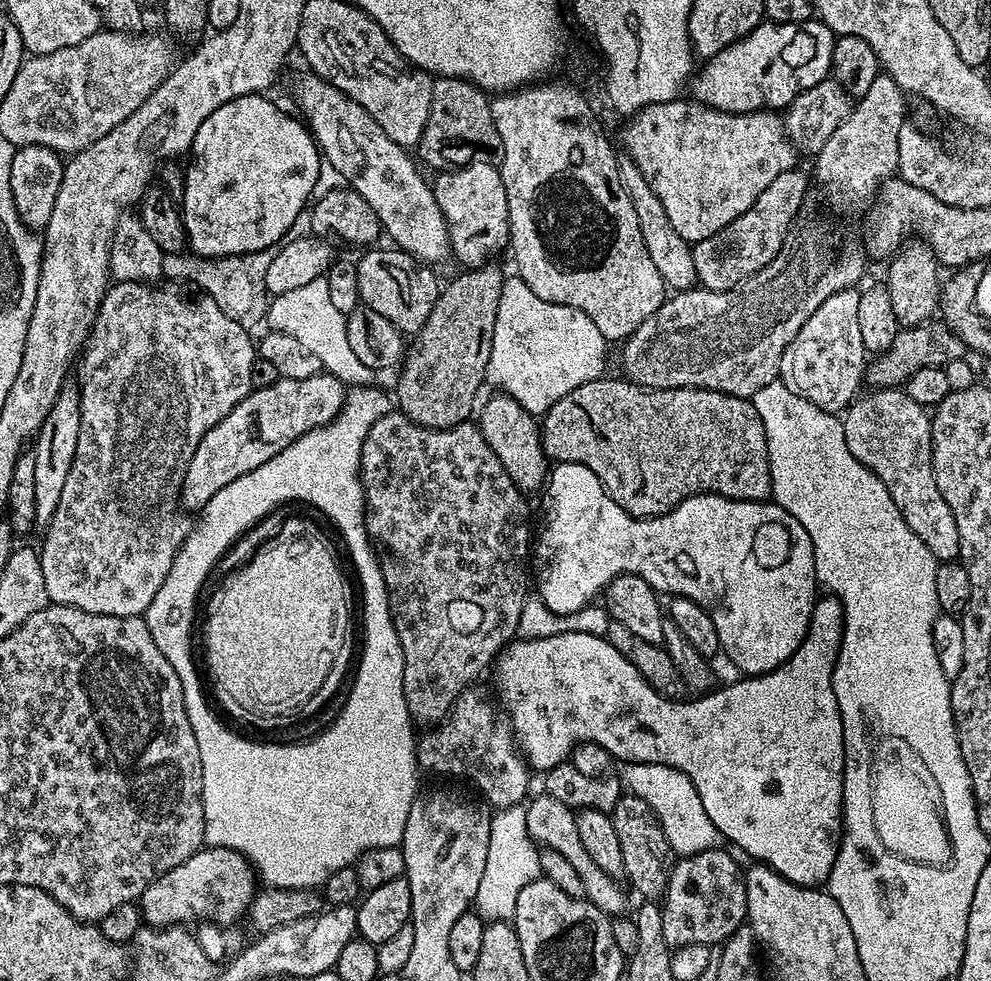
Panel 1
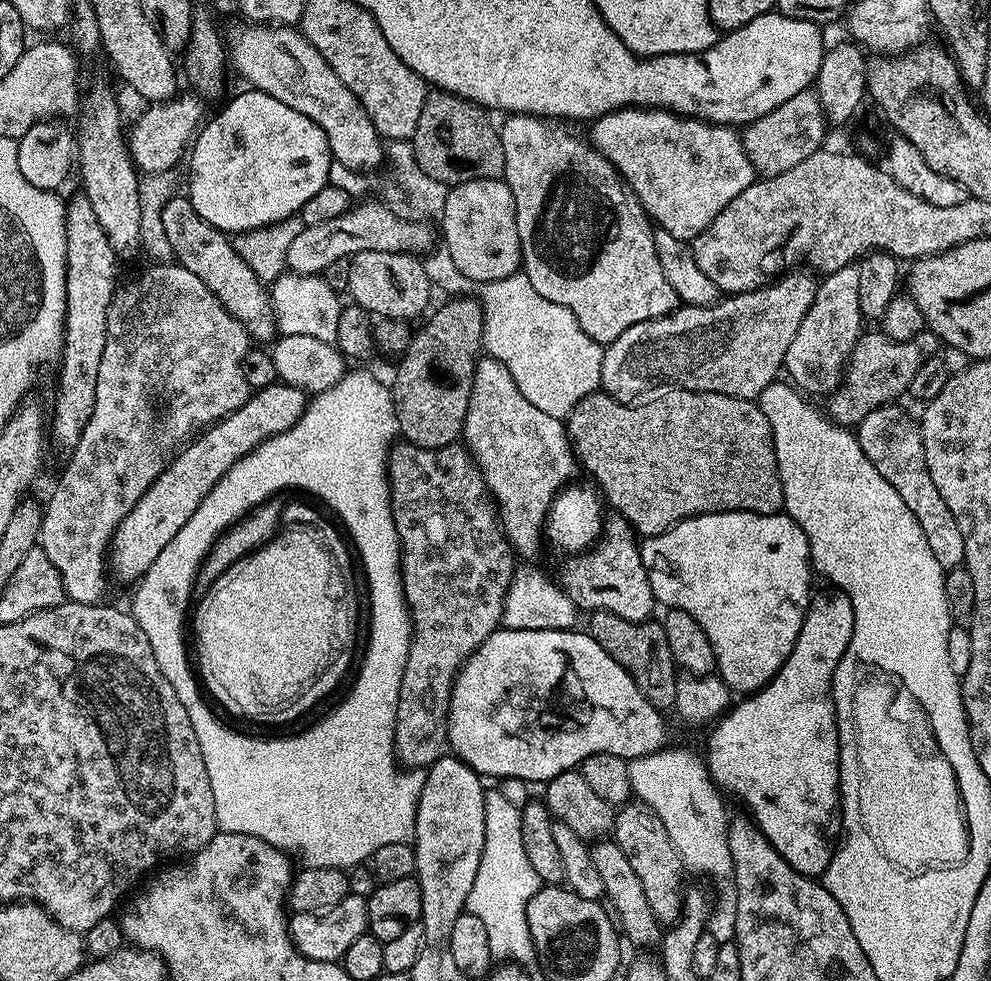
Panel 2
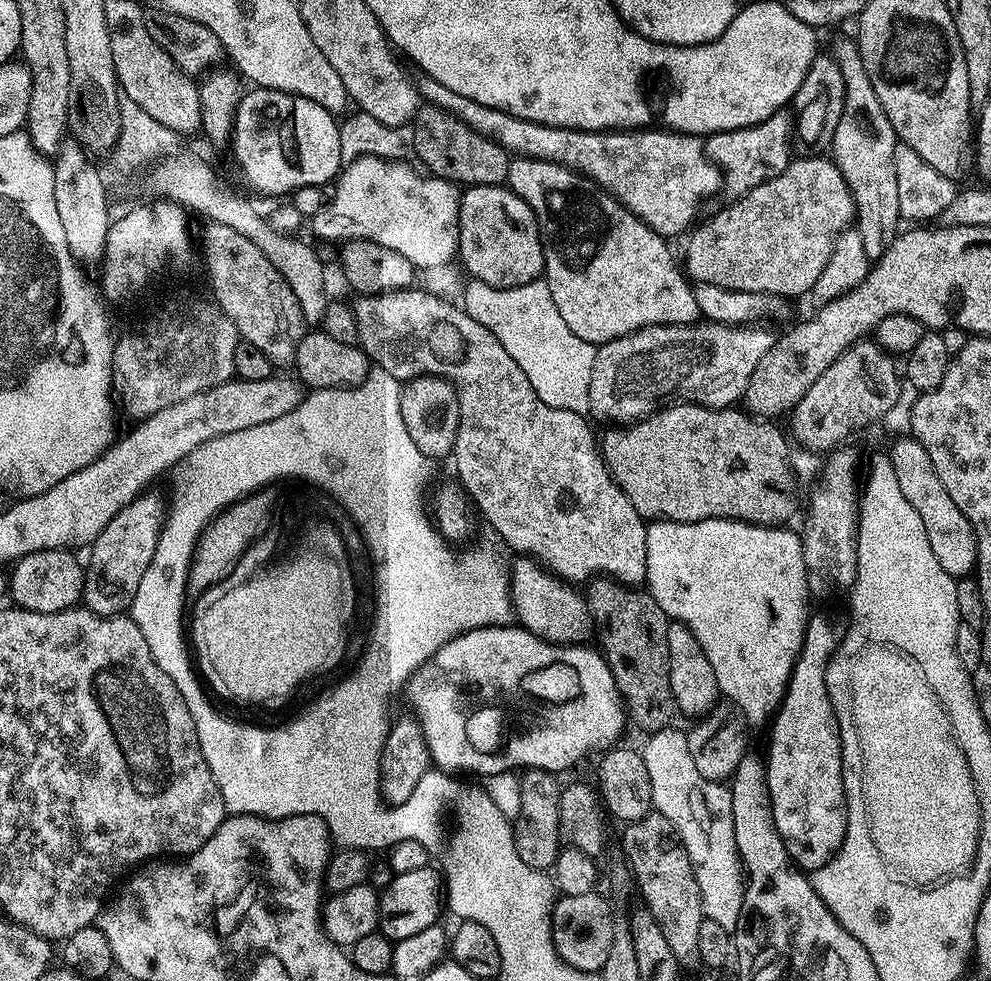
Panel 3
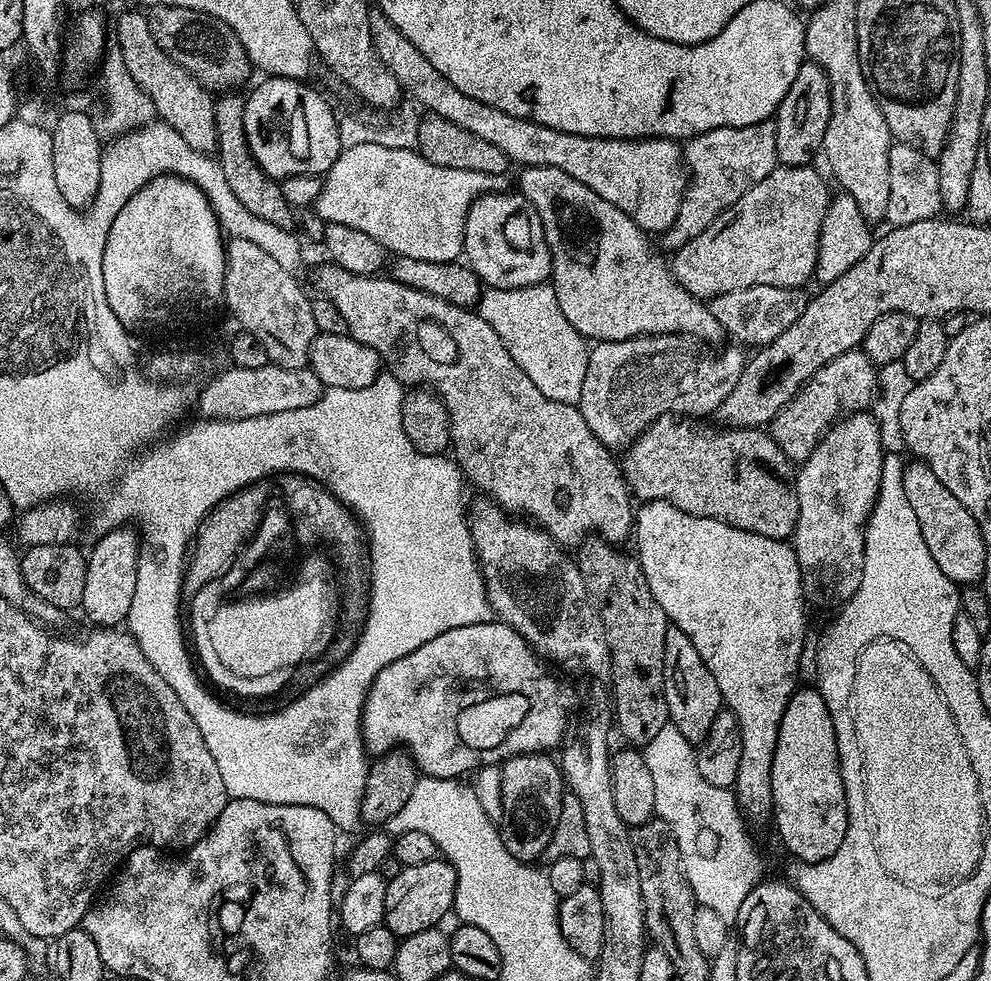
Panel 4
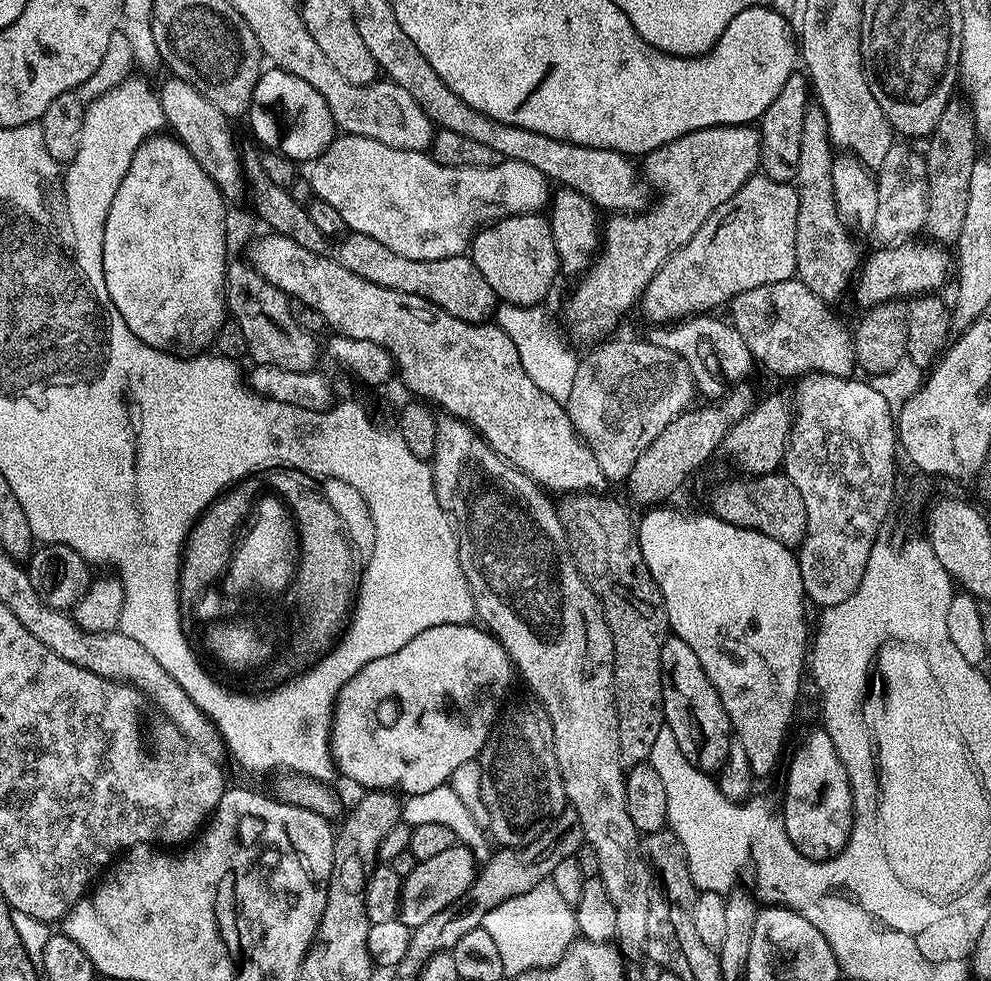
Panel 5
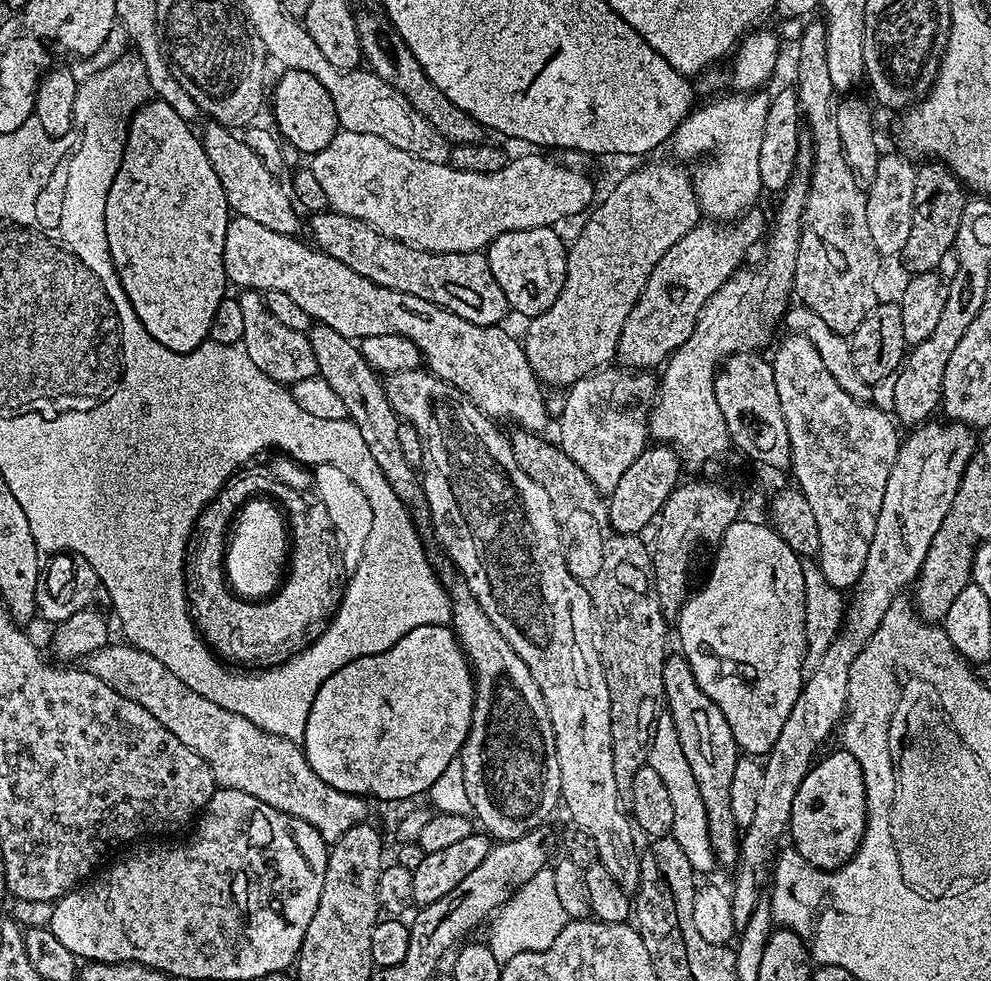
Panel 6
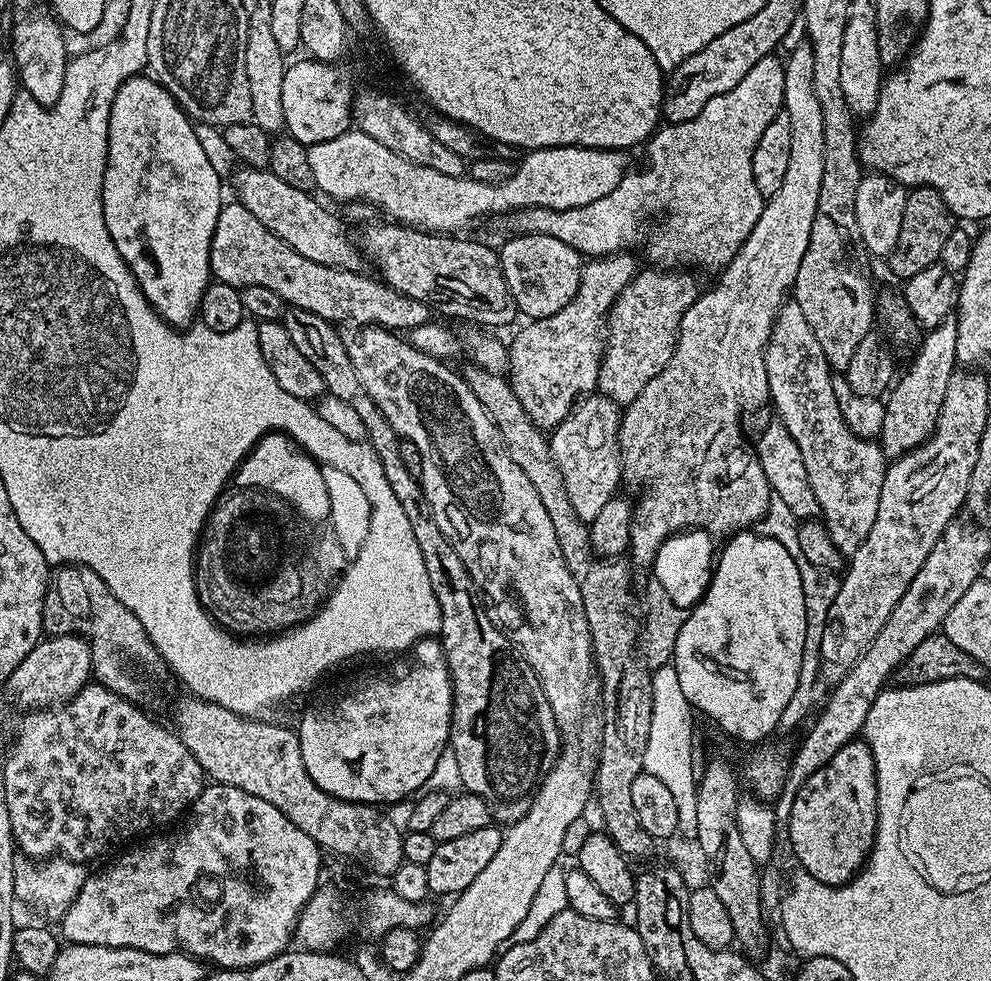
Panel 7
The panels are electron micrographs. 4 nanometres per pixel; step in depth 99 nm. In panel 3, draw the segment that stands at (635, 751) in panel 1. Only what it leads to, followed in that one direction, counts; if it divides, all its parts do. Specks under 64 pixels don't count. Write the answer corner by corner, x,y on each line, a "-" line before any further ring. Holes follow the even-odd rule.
809,615
802,650
788,679
788,690
771,721
772,741
768,744
768,758
766,756
768,789
776,835
782,838
793,864
808,874
817,872
819,868
826,866
826,862
830,862
830,858
842,846
848,825
848,799
844,793
840,727
834,714
834,706
830,702
830,694
826,690
826,670
832,655
838,650
841,635
841,625
839,628
830,617
-
505,626
502,628
470,628
467,629
463,634
457,634
447,641
444,645
432,655
432,658
426,661
425,664
421,665
420,669
412,675
411,680
408,681
406,685
406,692
412,695
412,700
416,704
415,713
418,715
420,725
424,731
424,737
428,743
428,749
432,755
432,764
435,765
437,769
443,770
449,774
460,774
456,772
477,772
480,778
485,778
490,775
498,774
502,771
513,771
513,770
535,770
537,772
550,772
553,774
561,774
567,768
572,768
576,763
579,762
583,756
588,756
591,752
596,752
595,754
603,753
605,750
613,747
617,743
616,740
624,732
624,720
626,724
626,707
624,705
624,699
620,696
620,691
618,686
614,682
614,674
610,670
610,666
603,658
603,655
595,647
588,648
584,644
551,644
549,640
544,640
540,636
535,636
533,632
529,632
527,628
523,626

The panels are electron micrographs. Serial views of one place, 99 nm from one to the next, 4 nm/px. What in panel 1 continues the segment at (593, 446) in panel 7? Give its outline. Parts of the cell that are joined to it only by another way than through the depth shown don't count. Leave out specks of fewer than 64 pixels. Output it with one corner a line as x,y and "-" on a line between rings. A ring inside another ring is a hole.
885,72
877,75
874,78
873,85
866,90
866,94
859,97
851,105
848,116
842,122
842,126
838,126
838,130
834,130
834,134
830,134
830,139
826,141
826,146
822,146
822,150
816,153
814,157
814,163
816,163
816,180
814,176
814,186
809,187
808,193
804,196
804,205
801,206
800,213
797,214
796,219
793,220
792,225
788,228
788,233
778,250
778,254
774,254
774,258
765,268
758,270
753,276
746,278
741,284
725,292
711,292
706,287
697,286
688,289
686,292
676,292
673,295
673,300
672,297
665,299
663,306
654,314
650,314
650,318
646,318
646,322
642,322
642,326
638,326
638,330
634,330
634,334
623,341
623,375
631,380
632,383
639,384
641,388
709,388
715,392
725,392
731,396
743,396
745,398
750,398
758,390
762,390
762,386
766,386
771,380
777,379
779,377
779,362
782,361
782,354
786,353
786,348
790,346
790,342
793,342
795,335
802,329
802,326
806,325
807,319
822,306
822,302
825,302
826,298
830,298
832,294
836,291
841,291
843,288
856,288
860,284
858,283
859,280
864,276
865,245
864,248
860,245
860,240
856,237
855,230
847,228
840,215
843,212
856,212
863,204
869,203
868,205
871,205
877,199
882,185
897,175
898,130
902,130
902,126
906,122
904,100
906,100
905,93
897,86
892,76
-
823,204
833,213
823,212
820,209

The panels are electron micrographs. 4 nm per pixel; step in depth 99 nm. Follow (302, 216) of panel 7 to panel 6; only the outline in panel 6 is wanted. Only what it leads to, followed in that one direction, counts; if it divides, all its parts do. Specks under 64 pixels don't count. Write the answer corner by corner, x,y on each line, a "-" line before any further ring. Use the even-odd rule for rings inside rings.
210,120
206,124
200,136
201,144
218,180
222,182
229,209
237,216
251,218
280,234
299,235
302,228
301,213
294,205
291,193
277,181
279,179
275,173
266,170
258,154
246,145
243,137
216,121

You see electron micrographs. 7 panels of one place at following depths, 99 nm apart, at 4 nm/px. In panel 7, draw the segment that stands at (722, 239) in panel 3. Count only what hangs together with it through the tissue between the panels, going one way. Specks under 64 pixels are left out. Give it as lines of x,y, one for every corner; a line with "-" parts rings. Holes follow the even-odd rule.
645,267
620,293
608,312
606,321
606,339
604,341
604,357
600,363
598,374
599,395
609,396
615,404
626,406
646,390
646,382
658,374
670,362
676,349
676,339
680,333
682,314
686,314
689,306
696,301
698,287
696,280
688,270
657,270
655,267

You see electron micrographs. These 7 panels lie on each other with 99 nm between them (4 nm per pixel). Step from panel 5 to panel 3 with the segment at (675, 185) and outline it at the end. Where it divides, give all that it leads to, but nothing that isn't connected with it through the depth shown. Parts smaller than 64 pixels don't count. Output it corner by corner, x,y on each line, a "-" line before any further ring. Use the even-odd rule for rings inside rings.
779,108
770,118
766,118
762,123
755,124
749,128
735,128
729,132
714,132
706,140
706,151
708,159
712,161
723,173
726,173
726,192
728,188
729,197
739,198
745,192
754,190
770,178
778,178
782,170
792,163
794,153
792,153
792,142
794,144
794,116
788,108

